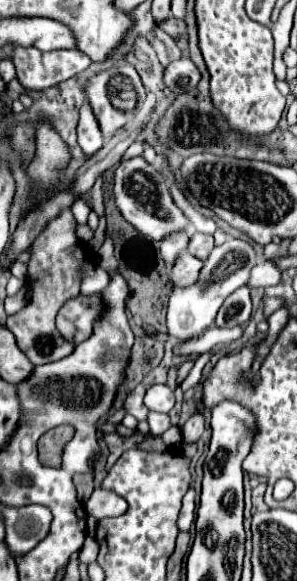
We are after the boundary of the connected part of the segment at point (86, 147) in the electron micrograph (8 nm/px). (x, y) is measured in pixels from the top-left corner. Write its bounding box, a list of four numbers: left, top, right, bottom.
[77,102,103,156]

